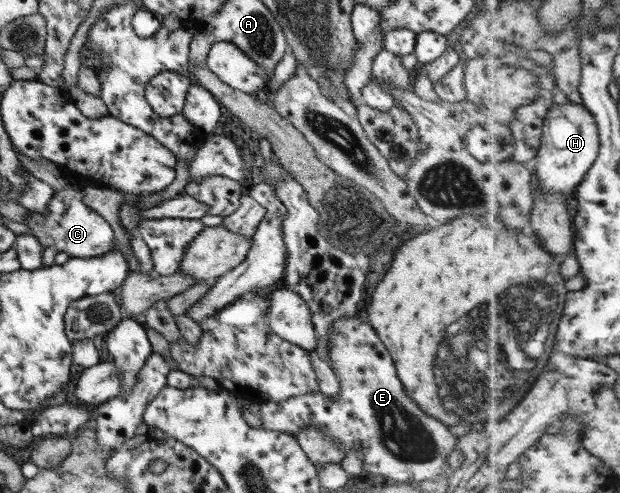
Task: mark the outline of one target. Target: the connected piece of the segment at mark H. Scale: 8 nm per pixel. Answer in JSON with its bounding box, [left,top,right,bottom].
[532,101,600,195]

